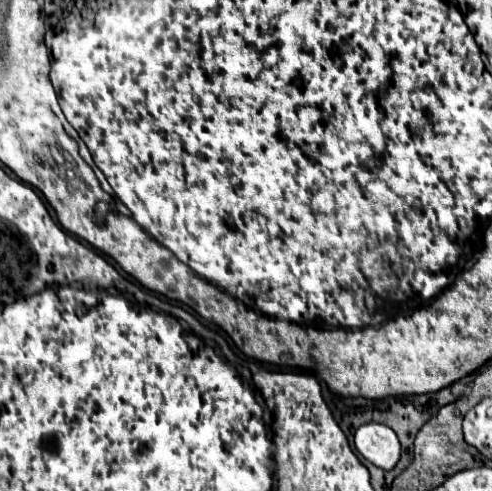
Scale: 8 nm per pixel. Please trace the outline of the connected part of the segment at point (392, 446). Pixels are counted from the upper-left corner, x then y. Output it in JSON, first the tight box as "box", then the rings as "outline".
{"box":[355,423,401,471],"outline":[[[379,423],[361,425],[355,431],[355,447],[369,463],[385,471],[393,469],[401,455],[401,445],[395,431]]]}

